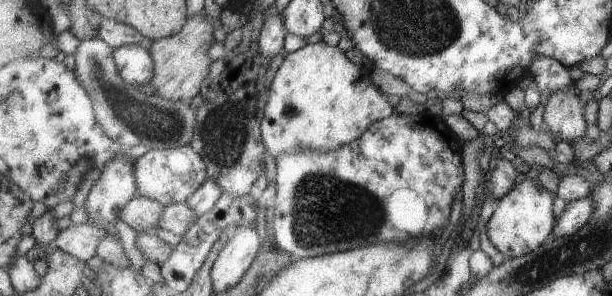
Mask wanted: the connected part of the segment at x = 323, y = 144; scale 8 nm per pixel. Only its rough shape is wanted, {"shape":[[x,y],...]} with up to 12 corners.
{"shape":[[325,40],[288,53],[261,132],[276,163],[397,112]]}

